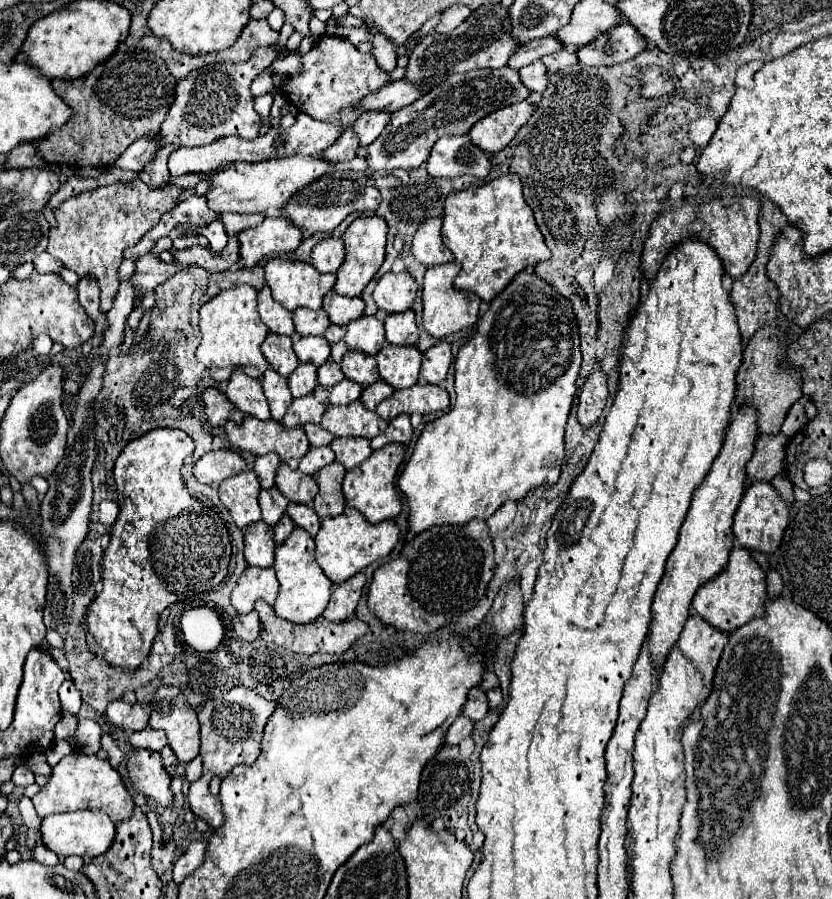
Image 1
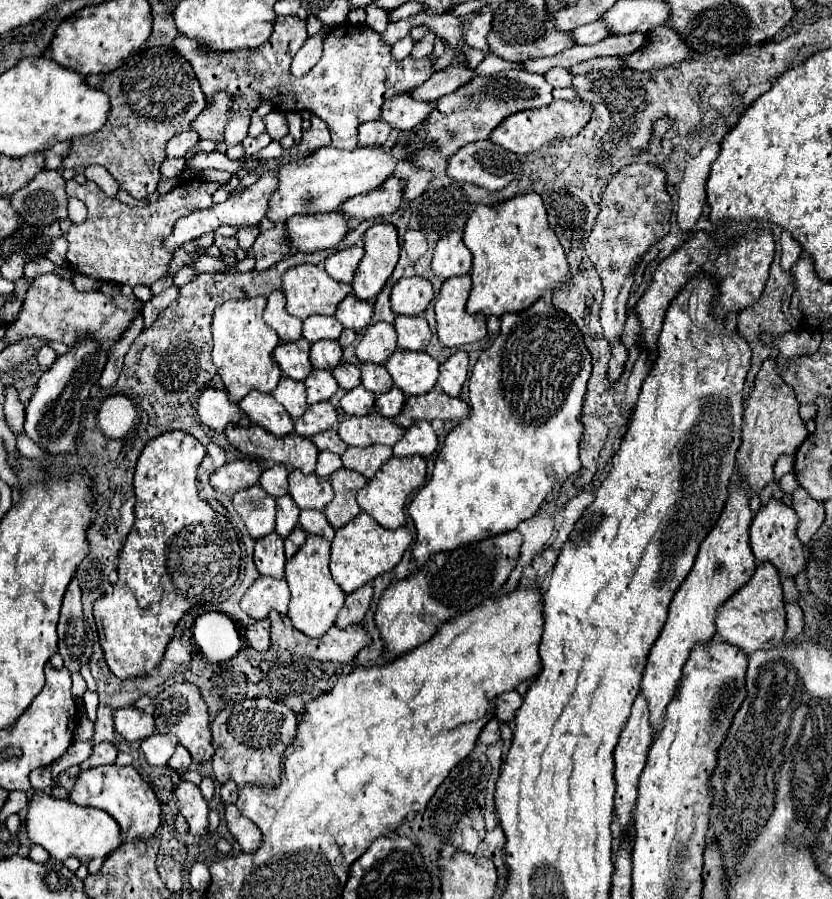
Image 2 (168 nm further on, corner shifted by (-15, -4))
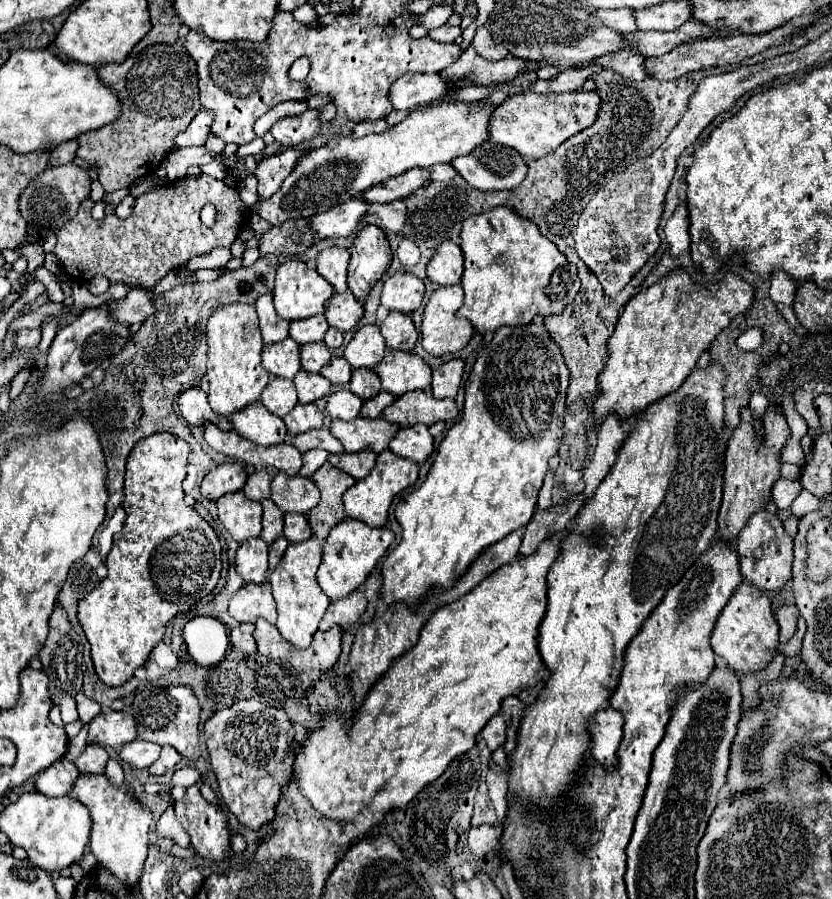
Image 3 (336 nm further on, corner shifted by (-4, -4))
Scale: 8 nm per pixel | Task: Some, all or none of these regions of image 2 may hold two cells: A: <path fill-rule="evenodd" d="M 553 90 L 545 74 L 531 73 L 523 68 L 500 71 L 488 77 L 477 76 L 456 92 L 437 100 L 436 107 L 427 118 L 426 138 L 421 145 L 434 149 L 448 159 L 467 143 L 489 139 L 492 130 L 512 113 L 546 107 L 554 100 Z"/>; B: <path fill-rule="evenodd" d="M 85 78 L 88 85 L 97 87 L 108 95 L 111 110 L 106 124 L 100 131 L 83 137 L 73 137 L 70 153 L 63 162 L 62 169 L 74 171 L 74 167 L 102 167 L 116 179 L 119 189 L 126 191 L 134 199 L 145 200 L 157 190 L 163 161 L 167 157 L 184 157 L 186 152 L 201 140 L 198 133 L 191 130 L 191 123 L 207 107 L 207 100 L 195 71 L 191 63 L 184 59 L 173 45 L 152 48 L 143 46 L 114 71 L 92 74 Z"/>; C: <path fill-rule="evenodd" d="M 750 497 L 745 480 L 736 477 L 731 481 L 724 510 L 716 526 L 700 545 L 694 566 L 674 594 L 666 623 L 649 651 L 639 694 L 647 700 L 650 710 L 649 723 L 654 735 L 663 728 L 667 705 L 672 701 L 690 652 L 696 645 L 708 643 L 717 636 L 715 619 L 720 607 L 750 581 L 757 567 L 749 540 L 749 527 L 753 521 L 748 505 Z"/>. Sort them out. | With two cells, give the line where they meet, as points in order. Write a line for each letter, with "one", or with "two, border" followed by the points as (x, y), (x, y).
A: one
B: two, border (190, 130), (179, 132), (166, 144), (164, 150), (167, 156)
C: one

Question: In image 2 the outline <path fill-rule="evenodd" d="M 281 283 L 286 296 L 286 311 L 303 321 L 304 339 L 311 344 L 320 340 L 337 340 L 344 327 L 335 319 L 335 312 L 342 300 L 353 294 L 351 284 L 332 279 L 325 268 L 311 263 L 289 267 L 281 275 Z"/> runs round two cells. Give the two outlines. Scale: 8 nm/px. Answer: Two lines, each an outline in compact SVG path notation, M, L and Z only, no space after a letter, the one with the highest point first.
M311 263L289 267L281 275L281 283L281 290L286 296L286 311L301 321L313 315L335 316L336 308L342 300L353 294L351 284L332 279L325 268Z
M313 315L303 321L302 335L313 344L320 340L337 340L343 329L335 316Z

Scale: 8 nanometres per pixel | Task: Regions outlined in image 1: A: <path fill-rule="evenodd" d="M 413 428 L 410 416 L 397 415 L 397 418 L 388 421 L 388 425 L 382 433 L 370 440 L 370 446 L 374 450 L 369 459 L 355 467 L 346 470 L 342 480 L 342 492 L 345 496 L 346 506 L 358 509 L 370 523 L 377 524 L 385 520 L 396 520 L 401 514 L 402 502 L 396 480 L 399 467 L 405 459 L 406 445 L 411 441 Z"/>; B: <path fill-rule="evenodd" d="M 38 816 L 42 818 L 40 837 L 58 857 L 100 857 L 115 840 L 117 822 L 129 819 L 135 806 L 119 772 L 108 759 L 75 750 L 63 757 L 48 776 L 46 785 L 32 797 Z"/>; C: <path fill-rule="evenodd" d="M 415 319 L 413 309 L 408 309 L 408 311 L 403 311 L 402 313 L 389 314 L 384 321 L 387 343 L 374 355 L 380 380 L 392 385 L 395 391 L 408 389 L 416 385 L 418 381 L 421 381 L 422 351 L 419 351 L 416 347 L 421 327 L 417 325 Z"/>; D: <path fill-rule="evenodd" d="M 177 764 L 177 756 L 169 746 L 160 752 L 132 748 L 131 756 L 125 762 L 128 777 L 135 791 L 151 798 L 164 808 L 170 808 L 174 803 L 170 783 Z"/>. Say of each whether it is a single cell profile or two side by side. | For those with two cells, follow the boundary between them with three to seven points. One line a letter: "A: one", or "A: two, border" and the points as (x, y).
A: two, border (404, 446), (400, 442), (390, 442), (374, 450)
B: two, border (42, 818), (57, 812), (97, 808), (102, 810), (115, 824)
C: two, border (387, 343), (401, 344), (415, 346)
D: two, border (160, 752), (162, 766), (171, 776)

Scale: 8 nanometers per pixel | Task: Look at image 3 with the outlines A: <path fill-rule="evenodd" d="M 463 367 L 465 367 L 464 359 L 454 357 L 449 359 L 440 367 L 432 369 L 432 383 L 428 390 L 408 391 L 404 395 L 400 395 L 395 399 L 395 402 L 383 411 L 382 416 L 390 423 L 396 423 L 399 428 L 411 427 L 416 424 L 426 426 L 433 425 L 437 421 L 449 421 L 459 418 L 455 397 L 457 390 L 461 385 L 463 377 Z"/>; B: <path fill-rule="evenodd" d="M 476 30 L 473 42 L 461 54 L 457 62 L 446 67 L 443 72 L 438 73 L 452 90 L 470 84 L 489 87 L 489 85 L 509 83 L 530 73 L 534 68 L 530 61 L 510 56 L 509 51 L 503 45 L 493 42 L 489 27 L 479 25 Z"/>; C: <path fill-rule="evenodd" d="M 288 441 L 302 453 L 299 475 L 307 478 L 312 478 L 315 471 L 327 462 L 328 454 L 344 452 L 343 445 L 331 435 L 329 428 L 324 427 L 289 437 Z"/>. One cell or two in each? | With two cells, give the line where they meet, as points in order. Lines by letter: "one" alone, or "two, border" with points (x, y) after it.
A: two, border (430, 388), (431, 393), (436, 398), (450, 397), (453, 400)
B: two, border (470, 45), (482, 58), (487, 60), (499, 60), (509, 56)
C: two, border (328, 453), (318, 447), (306, 450), (302, 454)

